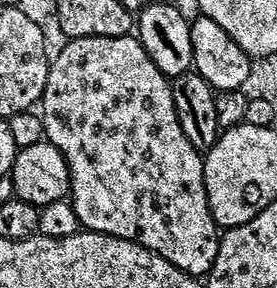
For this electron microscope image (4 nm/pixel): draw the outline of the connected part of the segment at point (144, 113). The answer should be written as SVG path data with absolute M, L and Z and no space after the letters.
M135 36L125 38L72 38L66 45L67 47L59 55L54 55L51 63L49 80L41 103L41 117L46 141L52 142L63 153L67 166L71 169L69 198L74 205L76 216L79 217L80 227L93 234L111 235L117 239L135 242L156 254L161 252L171 254L173 248L177 248L177 244L175 244L175 242L179 242L177 236L195 236L195 234L203 234L207 230L207 234L210 234L212 240L217 240L219 227L215 222L215 217L212 216L212 210L209 208L208 192L204 182L206 159L197 147L189 144L189 136L185 136L185 132L181 128L181 120L177 116L171 82L157 68L157 64L153 64L149 52L144 48L140 39Z

